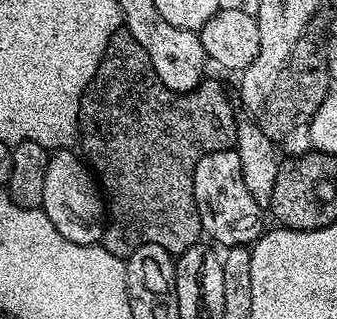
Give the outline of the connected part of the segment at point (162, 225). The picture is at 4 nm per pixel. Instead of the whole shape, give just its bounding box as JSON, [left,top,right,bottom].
[75,28,238,260]

